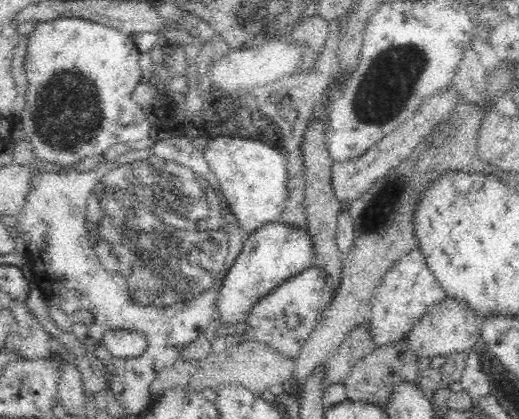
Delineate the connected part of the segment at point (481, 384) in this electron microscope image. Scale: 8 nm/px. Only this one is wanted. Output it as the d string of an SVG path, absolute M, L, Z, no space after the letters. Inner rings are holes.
M474 347L469 348L468 357L466 360L466 367L462 372L462 386L470 394L470 397L475 401L479 398L485 398L487 394L491 393L491 386L489 385L489 374L483 364L483 356L479 356L481 352L477 352Z

